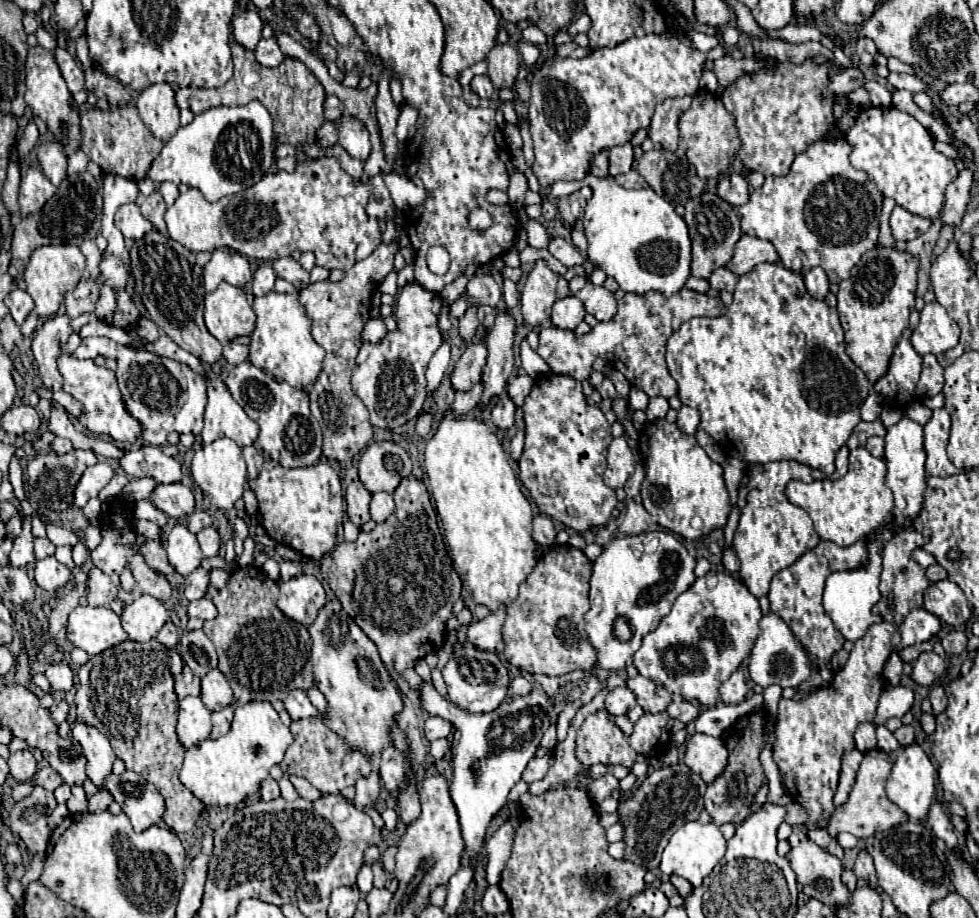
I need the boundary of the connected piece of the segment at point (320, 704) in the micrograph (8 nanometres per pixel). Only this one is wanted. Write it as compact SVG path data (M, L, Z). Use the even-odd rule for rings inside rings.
M317 687L309 689L309 691L307 691L307 695L309 695L311 703L313 703L313 705L319 709L319 713L325 713L325 711L327 711L327 701L323 699L323 693L321 693Z

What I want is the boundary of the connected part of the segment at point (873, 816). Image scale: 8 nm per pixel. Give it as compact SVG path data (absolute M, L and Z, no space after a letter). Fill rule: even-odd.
M871 749L865 753L857 773L857 781L849 793L849 801L843 807L837 807L829 819L827 831L831 837L837 837L837 833L841 831L849 831L855 837L863 839L863 837L875 835L877 831L885 831L907 821L907 815L885 797L885 781L891 773L891 767L893 767L893 757L889 753L881 749Z

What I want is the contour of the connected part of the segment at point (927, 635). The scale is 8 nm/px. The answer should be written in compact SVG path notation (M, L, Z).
M925 609L909 611L909 615L903 619L901 625L897 625L897 629L891 637L895 651L901 651L901 631L903 629L911 629L915 633L915 643L923 643L923 641L929 641L931 637L935 637L939 633L941 621L935 615L927 613Z

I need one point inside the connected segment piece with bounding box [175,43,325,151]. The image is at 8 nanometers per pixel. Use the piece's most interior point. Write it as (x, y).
(292, 94)

